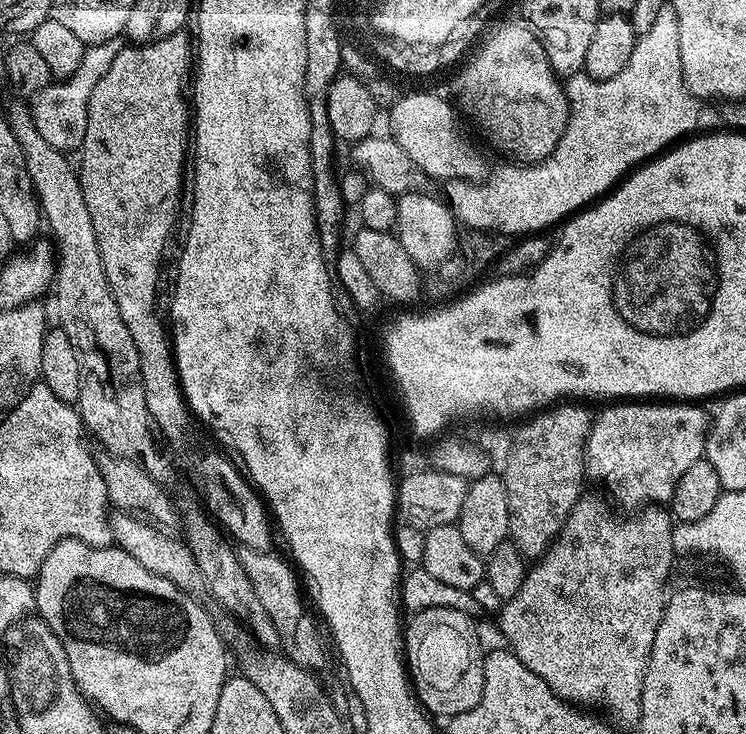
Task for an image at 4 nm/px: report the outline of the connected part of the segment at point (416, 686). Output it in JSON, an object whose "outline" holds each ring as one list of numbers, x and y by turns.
{"outline":[[431,608,415,613,411,619,402,636,402,648,416,699,433,717,451,718,474,710,484,689,486,652,480,649,473,617,449,608]]}

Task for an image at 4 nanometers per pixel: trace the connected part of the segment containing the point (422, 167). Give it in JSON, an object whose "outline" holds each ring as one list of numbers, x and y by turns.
{"outline":[[412,92,409,96,401,95,399,100,390,109,392,115,391,139,402,146,418,166,418,170,423,172,425,177,441,182,449,180,475,180,483,181,489,175,490,167,484,161,484,156,464,137,464,132,460,129,460,124,456,121,457,109,447,104,440,96,435,96,432,92]]}

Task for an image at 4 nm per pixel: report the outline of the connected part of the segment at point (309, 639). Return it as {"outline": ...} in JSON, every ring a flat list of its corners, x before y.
{"outline":[[237,547,235,551,242,570,246,572,246,578,250,578,250,586,254,586,254,594,258,594,258,602,262,602,266,614,270,614,270,622,276,631,279,647,284,647,283,655,294,661,300,668,317,670,316,668,322,667,325,637,322,632,322,637,320,637,320,632,316,629,317,617,313,615,306,603,301,581,294,571,293,565,287,559,284,561,282,557,276,556,275,551,259,552,241,547]]}

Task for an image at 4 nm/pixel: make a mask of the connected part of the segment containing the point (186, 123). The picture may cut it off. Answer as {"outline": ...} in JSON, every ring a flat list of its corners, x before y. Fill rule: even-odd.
{"outline":[[187,31,175,32,166,38,155,40,149,44,126,46,120,51,118,58,114,58,110,70,106,70,106,75,98,81,98,86,94,86,93,92,90,93,90,106,86,118,86,138,84,144,78,149,78,157,80,156,78,175,82,186,82,198,86,198,86,210,90,210,90,222,94,222,94,234,98,238,98,250,102,254,102,262,106,270,106,282,110,282,114,302,118,302,118,314,122,314,122,322,126,322,126,330,130,330,130,338,134,338,134,350,138,350,142,386,146,390,148,418,154,425,155,431,159,435,161,432,168,439,168,444,172,448,187,446,188,440,184,437,184,427,187,426,188,420,190,421,190,413,187,404,184,402,184,393,180,390,180,375,176,372,176,362,172,359,169,329,166,327,165,321,163,324,160,321,159,314,156,313,156,287,160,284,160,259,162,261,165,259,166,245,170,240,168,235,172,232,172,223,176,220,176,207,180,204,180,179,184,176,184,151,187,148,189,151,190,148,190,108,186,103,186,85,189,83,190,69,193,64,194,48,190,43,190,36]]}

